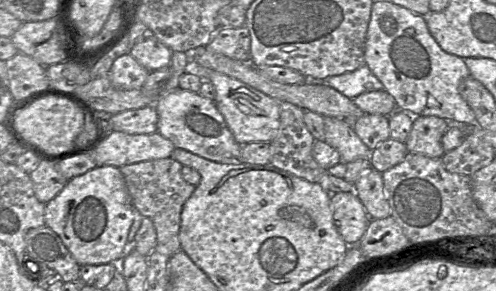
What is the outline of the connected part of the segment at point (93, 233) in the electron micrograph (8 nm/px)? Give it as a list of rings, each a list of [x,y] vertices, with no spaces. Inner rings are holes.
[[[97,166],[72,178],[45,207],[46,226],[61,238],[80,266],[107,264],[121,258],[133,219],[131,197],[115,166]]]

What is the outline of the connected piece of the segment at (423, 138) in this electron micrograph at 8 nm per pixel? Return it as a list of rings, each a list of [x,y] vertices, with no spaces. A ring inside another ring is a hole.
[[[418,116],[405,142],[408,152],[430,158],[442,158],[445,151],[441,140],[449,122],[437,116]]]

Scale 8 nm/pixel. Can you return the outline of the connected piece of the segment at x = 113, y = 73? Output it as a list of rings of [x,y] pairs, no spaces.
[[[130,54],[118,57],[108,73],[112,85],[122,90],[141,89],[149,71],[141,66]]]

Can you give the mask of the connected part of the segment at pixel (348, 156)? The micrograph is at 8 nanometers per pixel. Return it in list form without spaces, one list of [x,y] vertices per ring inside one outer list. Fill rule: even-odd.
[[[324,117],[324,141],[336,149],[345,163],[369,159],[371,151],[343,120]]]

